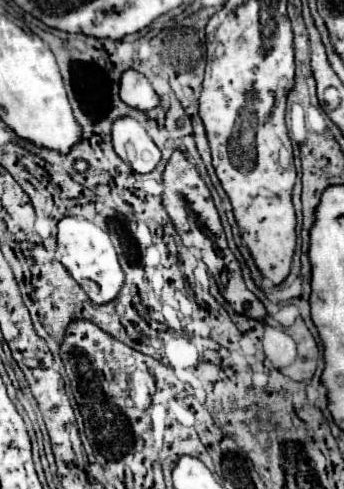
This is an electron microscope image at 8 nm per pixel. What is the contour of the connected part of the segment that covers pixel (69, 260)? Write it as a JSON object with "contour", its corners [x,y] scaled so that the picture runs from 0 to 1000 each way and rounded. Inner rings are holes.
{"contour":[[[195,442],[166,458],[166,524],[206,569],[247,593],[276,622],[311,622],[340,609],[363,560],[340,536],[340,515],[317,491],[317,479],[247,446]]]}

